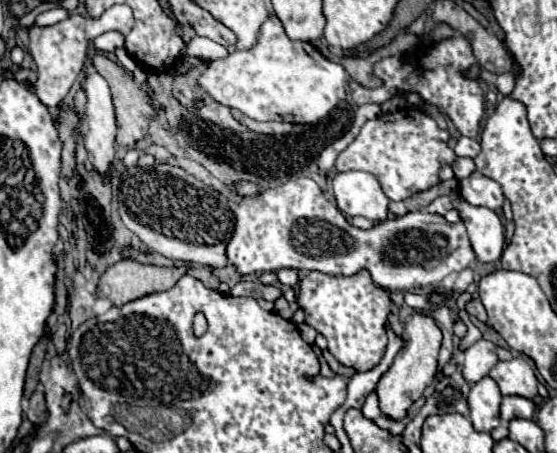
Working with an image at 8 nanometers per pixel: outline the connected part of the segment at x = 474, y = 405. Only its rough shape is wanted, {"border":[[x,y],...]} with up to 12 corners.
{"border":[[491,377],[471,387],[475,431],[499,427],[501,393]]}

